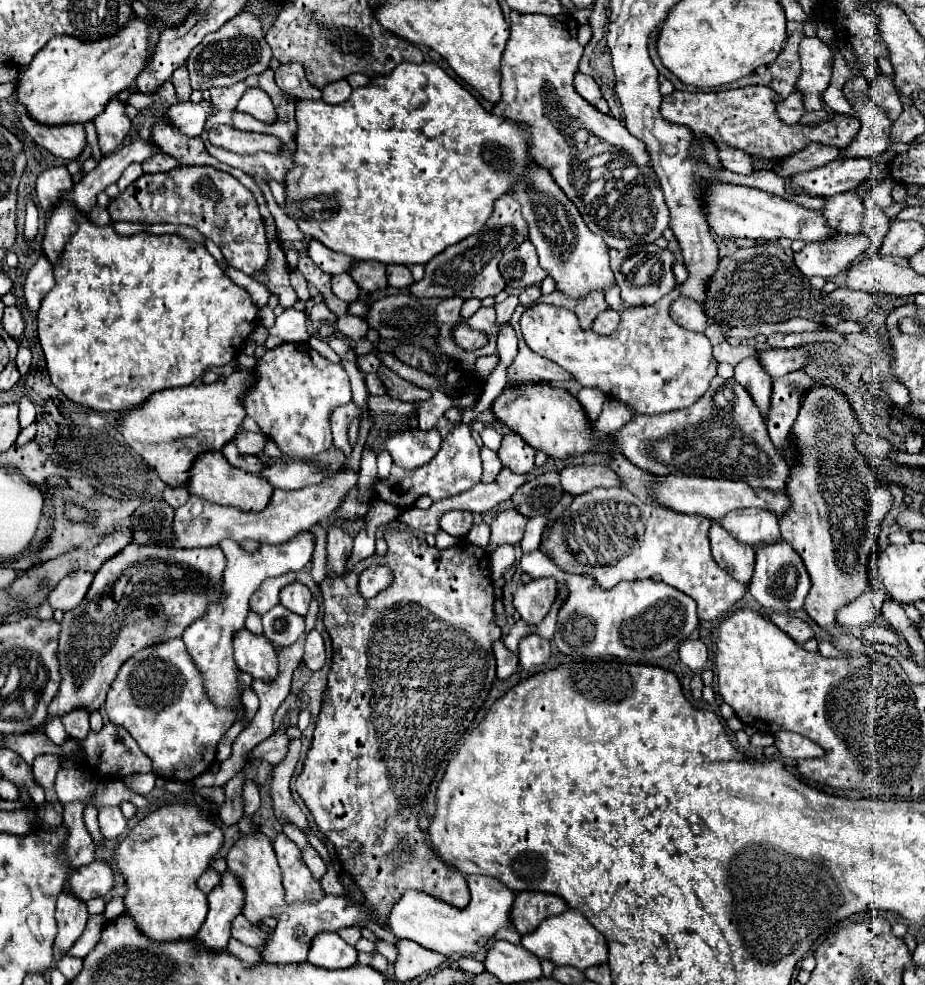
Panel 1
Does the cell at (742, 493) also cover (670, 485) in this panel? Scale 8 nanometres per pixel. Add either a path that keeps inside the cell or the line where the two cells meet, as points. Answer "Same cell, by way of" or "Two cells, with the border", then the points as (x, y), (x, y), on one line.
Same cell, by way of (706, 486)

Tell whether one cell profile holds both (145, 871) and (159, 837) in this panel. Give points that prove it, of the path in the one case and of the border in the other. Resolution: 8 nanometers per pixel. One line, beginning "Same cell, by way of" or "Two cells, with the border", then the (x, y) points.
Same cell, by way of (155, 855)

